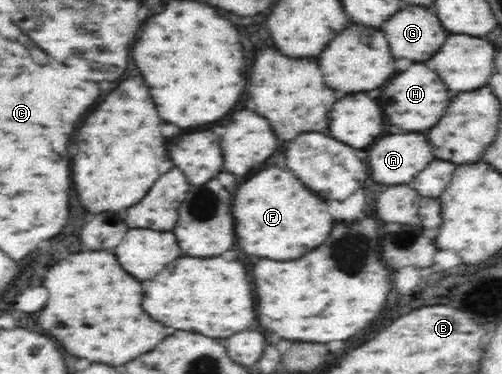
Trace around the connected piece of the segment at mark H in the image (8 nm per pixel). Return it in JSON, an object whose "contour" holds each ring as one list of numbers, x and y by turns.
{"contour":[[412,64,406,72,394,76,382,96,380,96,380,102,382,102,382,108,388,116,388,120,394,124,394,126,400,126,402,130,408,130,408,132,422,132,422,130,428,130,432,128,446,112,448,104,450,104,450,90,444,86,442,78,432,70,428,68,426,64]]}

